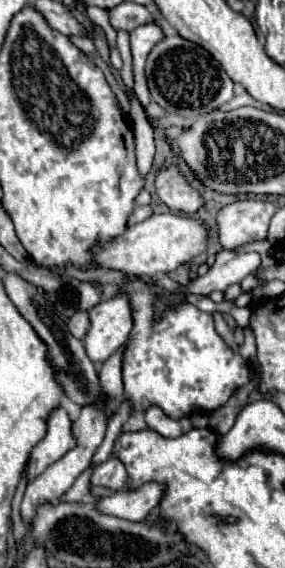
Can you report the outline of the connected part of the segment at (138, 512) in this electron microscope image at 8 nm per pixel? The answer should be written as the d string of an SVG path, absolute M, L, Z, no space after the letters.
M148 482L144 486L140 486L138 490L120 490L114 496L108 498L100 498L96 502L98 510L102 514L110 514L110 516L118 516L130 522L142 522L148 512L152 508L158 506L162 498L162 484L156 482Z

